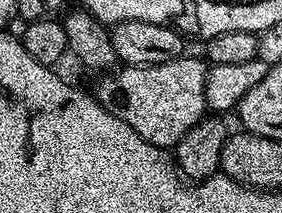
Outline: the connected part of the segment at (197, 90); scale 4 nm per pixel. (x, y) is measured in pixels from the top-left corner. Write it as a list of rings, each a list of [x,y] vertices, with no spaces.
[[[183,54],[160,66],[118,66],[99,75],[102,77],[98,85],[92,88],[92,95],[100,102],[100,106],[104,106],[104,110],[116,114],[120,122],[128,122],[128,126],[132,126],[140,138],[152,146],[170,150],[208,112],[204,98],[207,65],[199,60]]]

